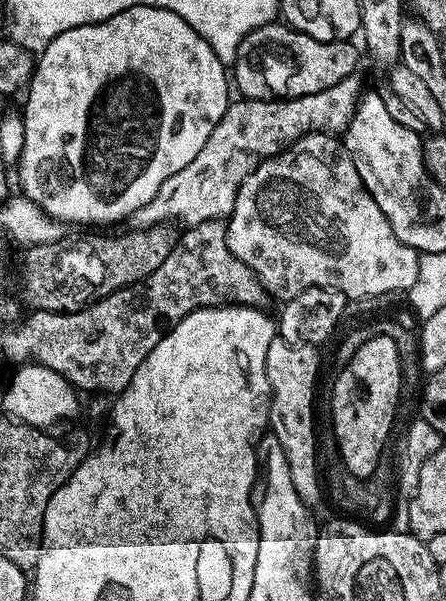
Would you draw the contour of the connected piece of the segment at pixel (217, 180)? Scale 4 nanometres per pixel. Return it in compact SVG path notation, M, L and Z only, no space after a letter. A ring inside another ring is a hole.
M351 75L324 91L303 97L277 101L235 100L226 108L220 123L216 123L212 135L208 135L208 143L200 147L200 155L196 155L188 167L164 179L154 198L132 215L133 228L147 229L163 223L189 227L229 218L240 183L258 166L259 161L281 153L308 133L334 135L345 130L364 89L356 78Z

